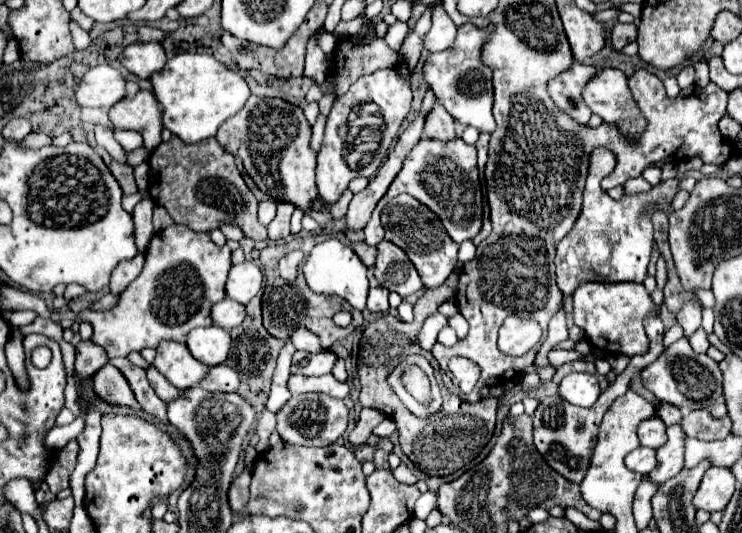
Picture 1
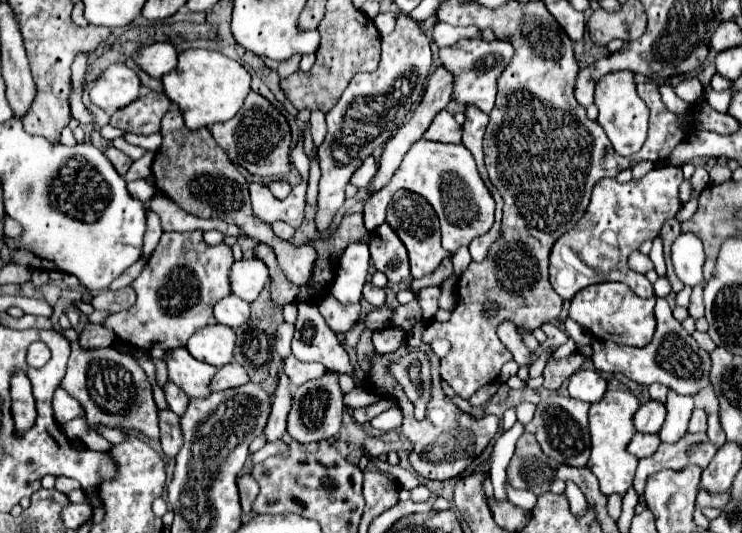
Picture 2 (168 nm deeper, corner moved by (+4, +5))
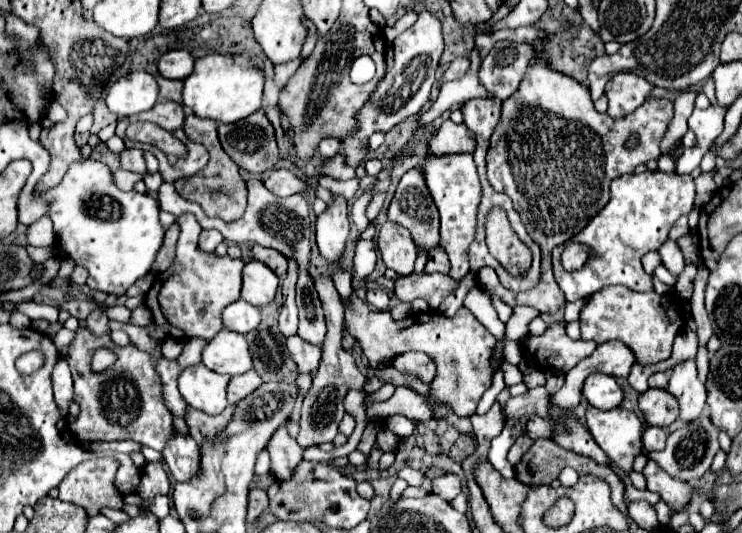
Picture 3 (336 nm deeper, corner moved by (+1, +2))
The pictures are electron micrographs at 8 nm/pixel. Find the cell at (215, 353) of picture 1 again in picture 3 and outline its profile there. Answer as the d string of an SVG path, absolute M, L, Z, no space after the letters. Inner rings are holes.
M220 330L208 342L208 346L202 352L202 362L214 372L230 376L252 370L252 356L246 338L230 330Z

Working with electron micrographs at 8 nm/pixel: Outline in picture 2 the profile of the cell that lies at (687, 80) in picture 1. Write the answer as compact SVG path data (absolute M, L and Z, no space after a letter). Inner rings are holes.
M697 77L683 79L683 81L679 81L679 83L675 85L675 93L677 93L683 101L687 101L687 103L699 101L699 99L701 99L701 91L703 91L703 87L701 87L701 81L699 81Z

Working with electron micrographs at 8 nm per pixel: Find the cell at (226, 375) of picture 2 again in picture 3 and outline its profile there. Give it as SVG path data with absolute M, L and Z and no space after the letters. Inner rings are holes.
M254 370L240 374L240 376L232 376L232 380L228 384L228 402L230 404L240 402L248 394L252 394L260 384L262 384L262 378Z

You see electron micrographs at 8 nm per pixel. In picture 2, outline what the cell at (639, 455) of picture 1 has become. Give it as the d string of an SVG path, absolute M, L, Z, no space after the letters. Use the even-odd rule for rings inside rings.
M637 433L637 435L631 439L627 451L629 451L631 455L637 455L637 459L643 459L643 457L647 457L647 455L653 455L653 453L657 451L659 443L661 443L661 441L659 441L657 435Z

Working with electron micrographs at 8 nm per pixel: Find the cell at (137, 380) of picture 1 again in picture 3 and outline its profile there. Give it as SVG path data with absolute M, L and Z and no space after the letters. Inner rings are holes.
M176 434L162 454L178 482L188 482L200 474L200 448L192 436Z

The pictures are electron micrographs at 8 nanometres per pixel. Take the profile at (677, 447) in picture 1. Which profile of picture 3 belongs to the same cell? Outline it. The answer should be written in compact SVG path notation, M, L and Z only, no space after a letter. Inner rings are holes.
M692 358L672 368L668 392L678 398L680 418L684 422L692 422L706 412L706 386L700 382L696 362Z

